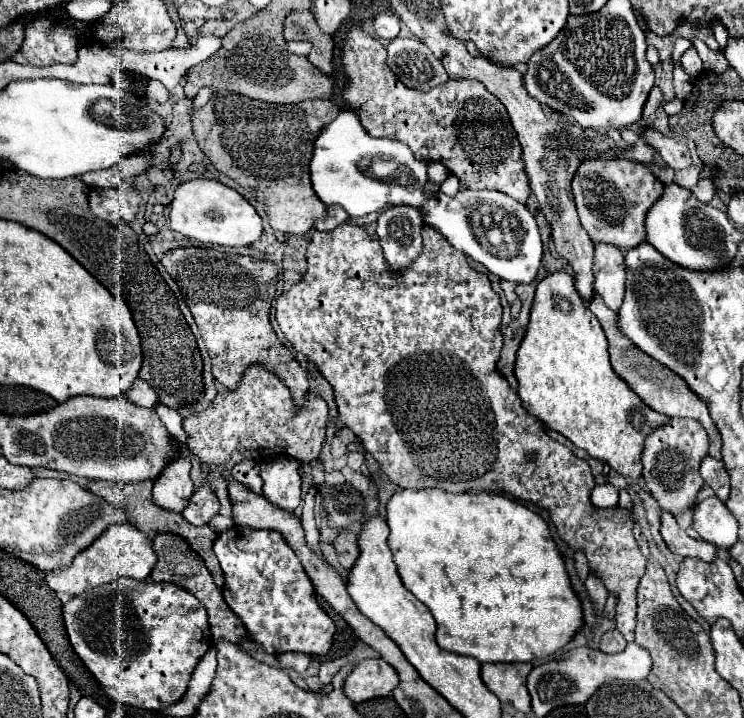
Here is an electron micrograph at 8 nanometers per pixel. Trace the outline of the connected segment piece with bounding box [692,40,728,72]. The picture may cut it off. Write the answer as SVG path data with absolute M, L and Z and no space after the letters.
M692 40L692 46L698 50L698 54L700 54L706 70L724 72L728 68L728 62L726 62L726 58L724 58L722 52L712 52L702 40Z

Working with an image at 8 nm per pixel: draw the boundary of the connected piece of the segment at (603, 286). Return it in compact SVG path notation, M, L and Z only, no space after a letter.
M610 244L594 246L594 288L610 310L618 310L624 300L624 252Z

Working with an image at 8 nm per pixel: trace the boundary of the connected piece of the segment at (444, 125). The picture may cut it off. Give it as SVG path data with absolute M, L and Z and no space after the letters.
M352 24L346 32L344 46L342 46L342 68L344 76L348 80L348 86L342 90L342 100L346 106L358 114L360 124L370 136L386 136L386 138L398 138L400 142L408 144L414 156L424 160L440 160L446 164L446 168L460 178L462 184L468 188L494 188L508 196L512 196L518 202L526 202L530 194L528 178L524 172L524 164L520 158L520 142L516 138L516 132L510 124L508 112L502 102L498 102L482 82L478 80L448 80L446 84L440 84L438 88L432 88L430 92L418 92L406 88L394 72L386 64L386 46L378 38L366 34L362 26Z

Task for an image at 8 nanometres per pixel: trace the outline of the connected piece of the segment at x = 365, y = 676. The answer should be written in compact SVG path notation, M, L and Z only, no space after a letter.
M370 658L354 666L350 676L346 678L344 692L352 702L364 702L390 694L398 684L398 672L386 660Z

